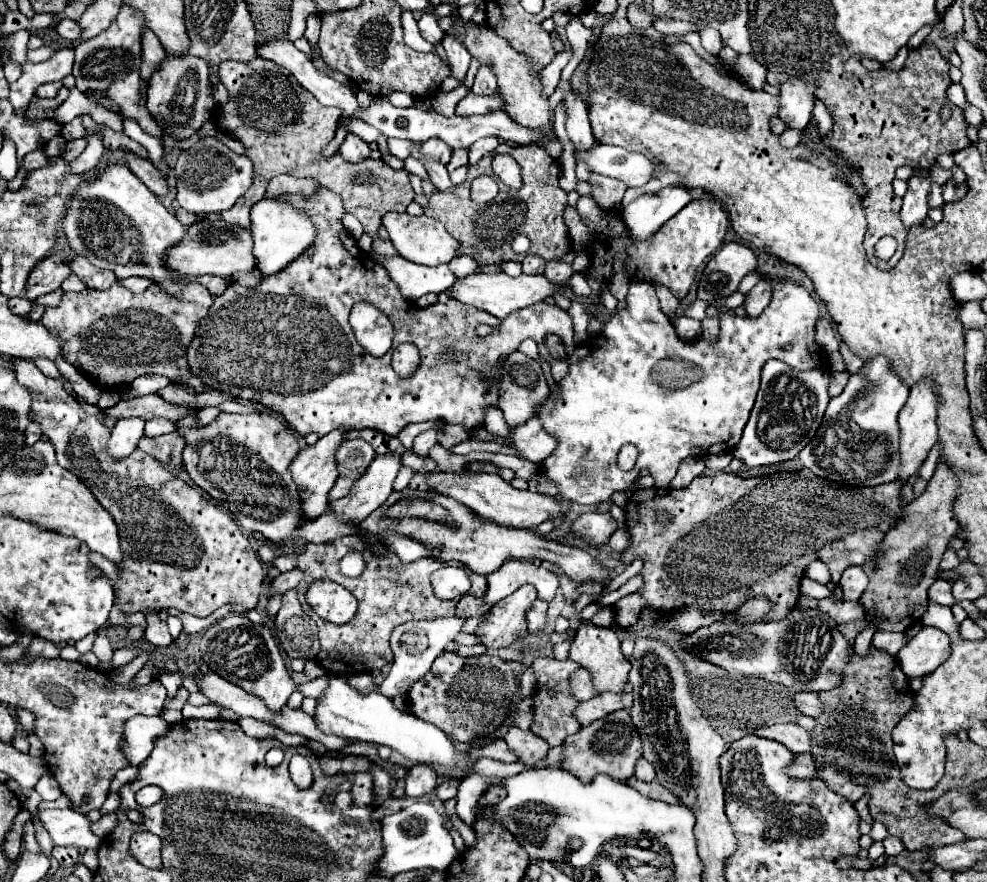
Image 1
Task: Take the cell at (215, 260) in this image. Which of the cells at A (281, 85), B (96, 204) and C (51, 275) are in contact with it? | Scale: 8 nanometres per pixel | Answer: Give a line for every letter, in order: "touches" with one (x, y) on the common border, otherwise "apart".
A: touches (234, 223)
B: touches (168, 253)
C: apart

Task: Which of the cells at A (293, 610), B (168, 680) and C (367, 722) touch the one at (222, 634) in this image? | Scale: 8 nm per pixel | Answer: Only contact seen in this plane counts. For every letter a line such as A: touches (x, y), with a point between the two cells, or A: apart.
A: touches (277, 640)
B: apart
C: touches (325, 688)

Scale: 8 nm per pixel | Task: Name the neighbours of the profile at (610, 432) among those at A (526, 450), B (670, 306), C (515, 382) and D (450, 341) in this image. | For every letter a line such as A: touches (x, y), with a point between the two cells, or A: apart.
A: touches (549, 433)
B: touches (658, 301)
C: touches (543, 404)
D: touches (568, 365)

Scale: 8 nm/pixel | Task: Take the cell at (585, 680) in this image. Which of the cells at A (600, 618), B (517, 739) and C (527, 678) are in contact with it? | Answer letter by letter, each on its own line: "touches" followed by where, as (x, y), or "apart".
A: apart
B: apart
C: apart

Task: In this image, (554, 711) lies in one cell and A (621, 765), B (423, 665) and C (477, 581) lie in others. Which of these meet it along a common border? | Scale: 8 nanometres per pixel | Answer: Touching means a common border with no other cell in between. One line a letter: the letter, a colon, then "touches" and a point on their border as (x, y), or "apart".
A: touches (572, 734)
B: apart
C: apart

